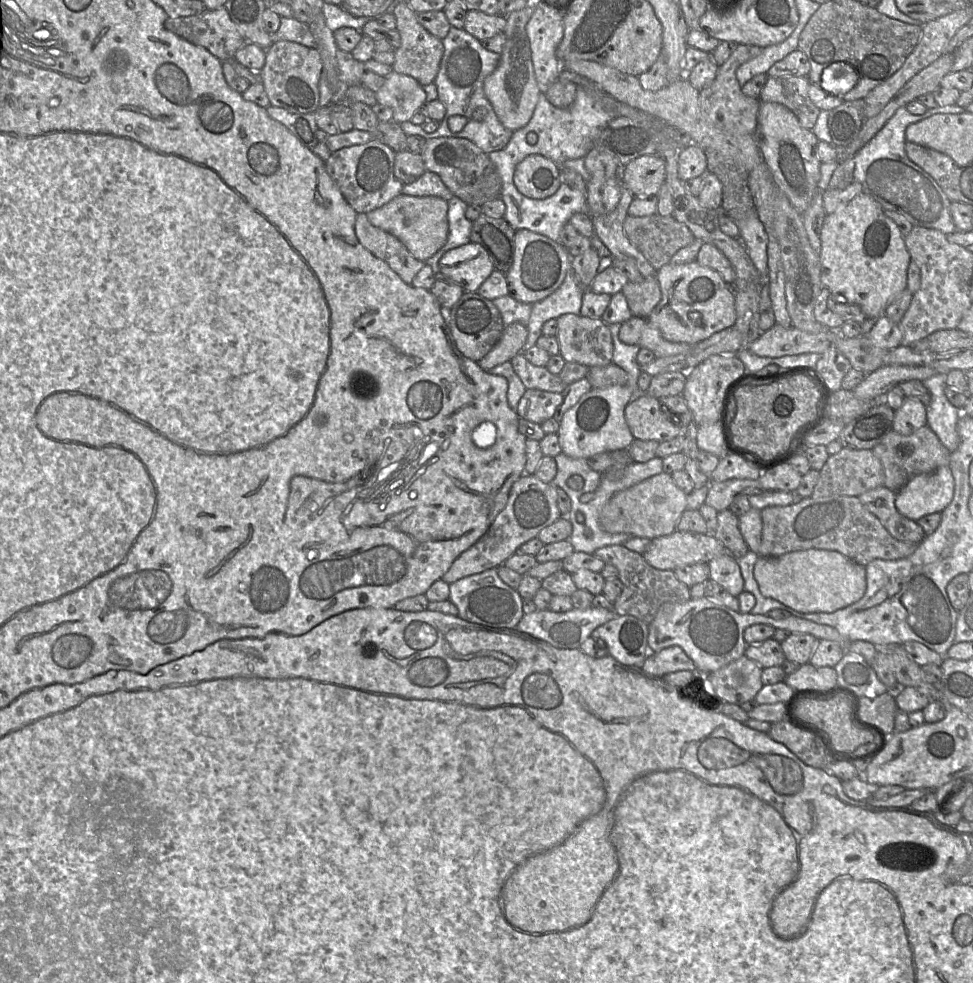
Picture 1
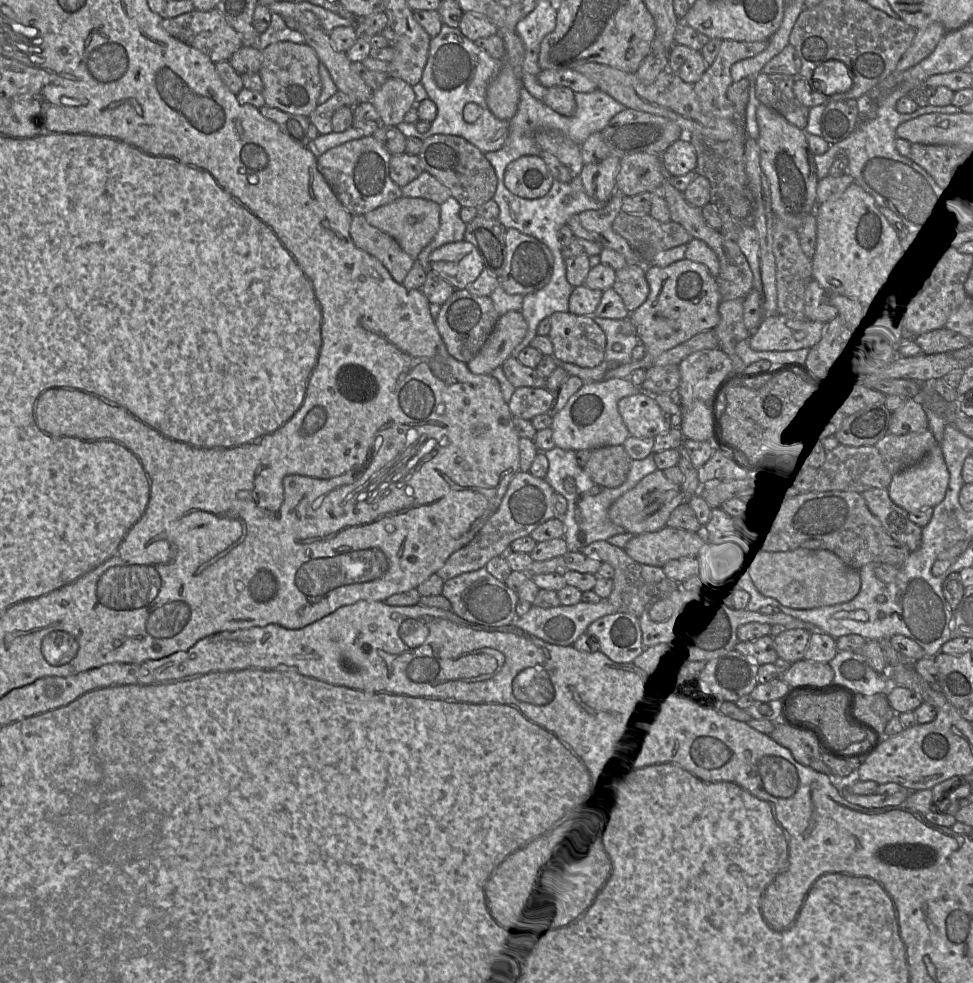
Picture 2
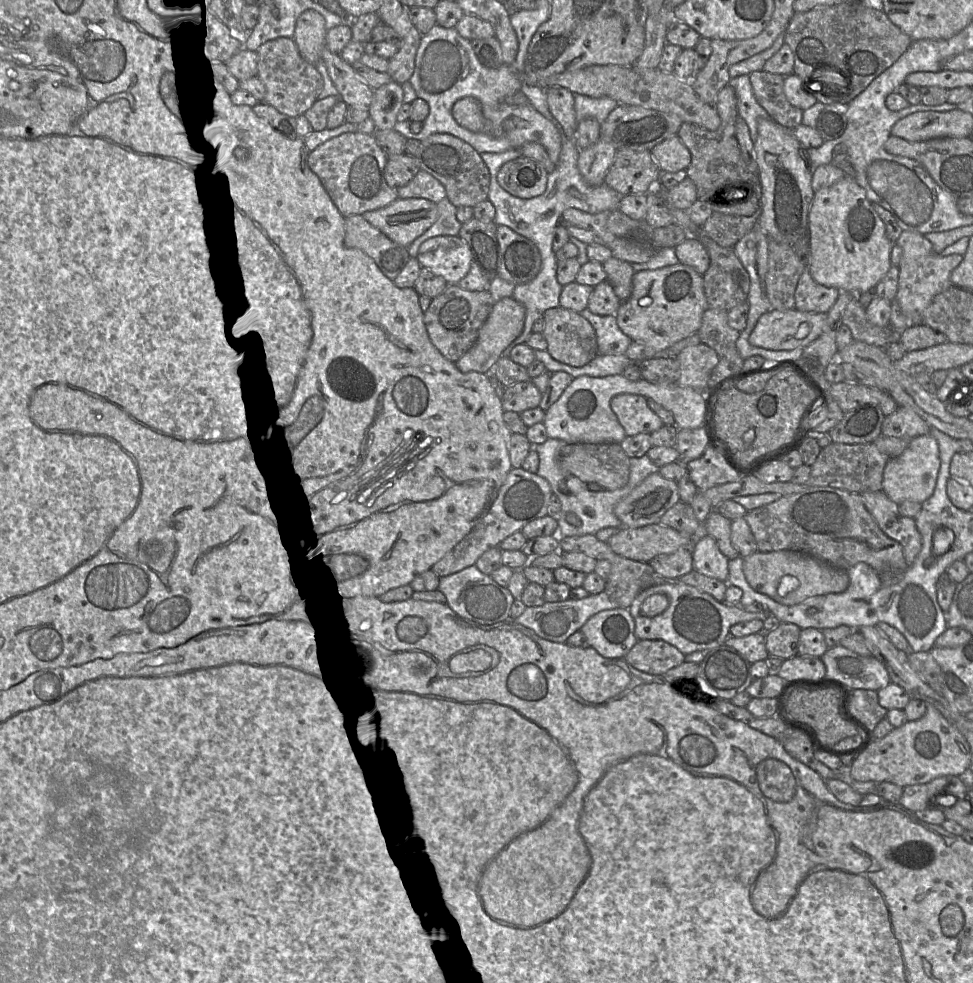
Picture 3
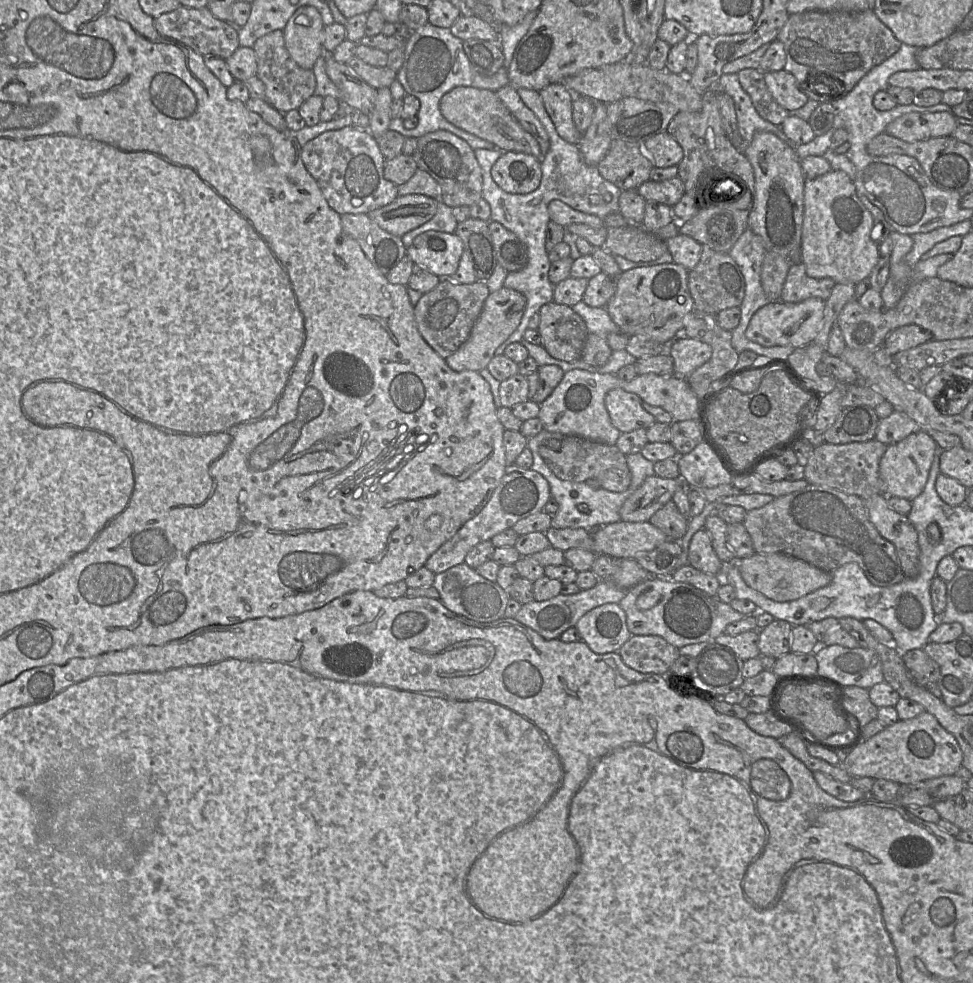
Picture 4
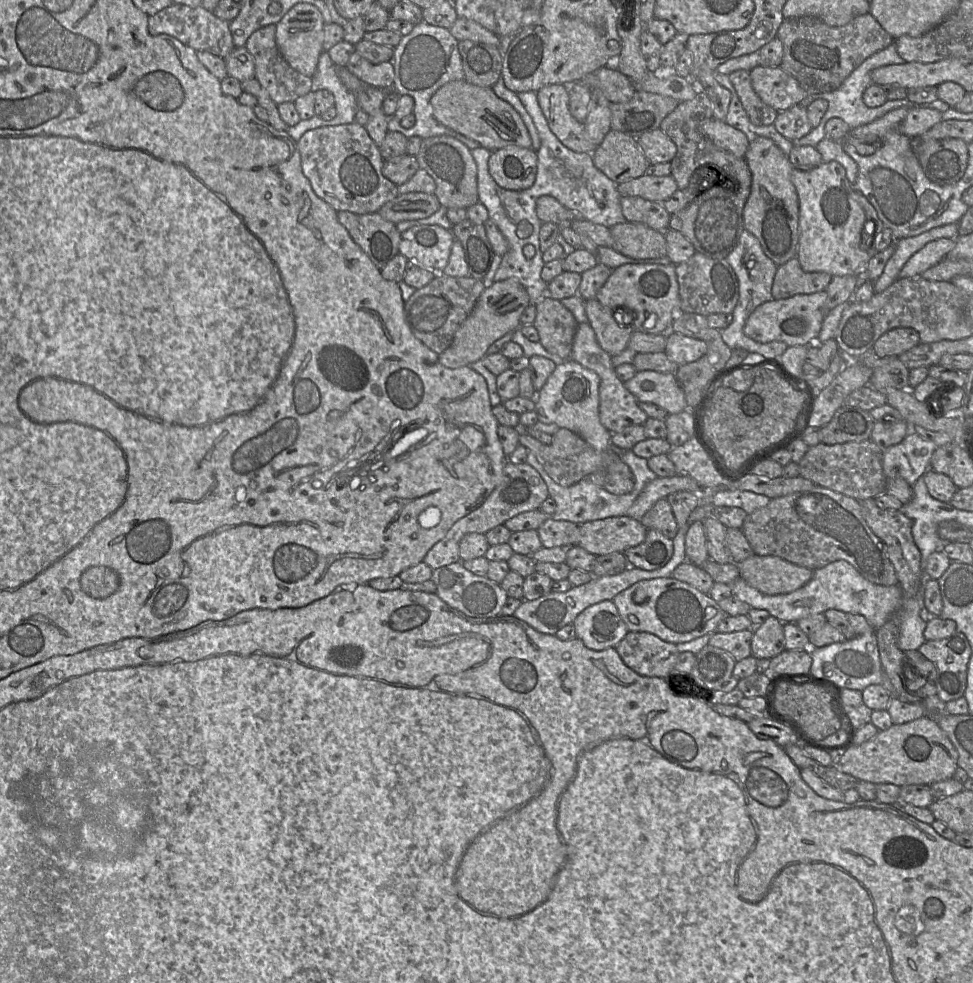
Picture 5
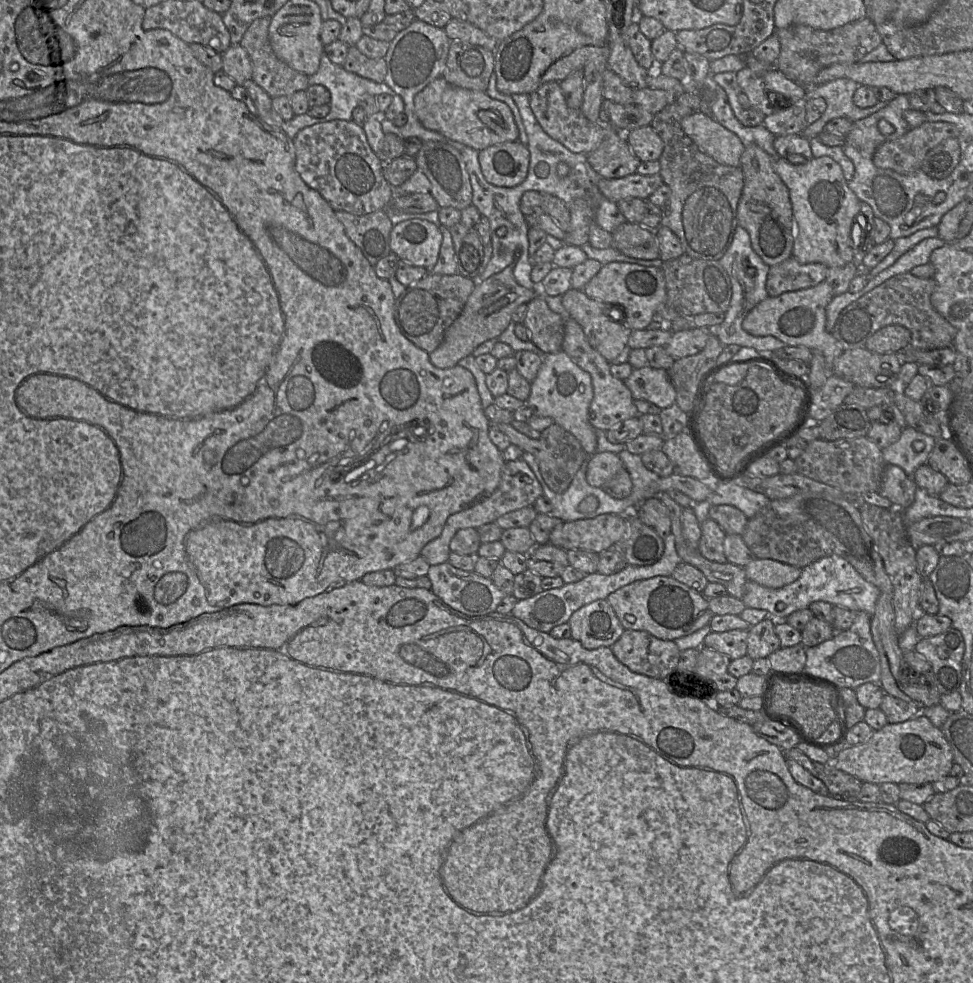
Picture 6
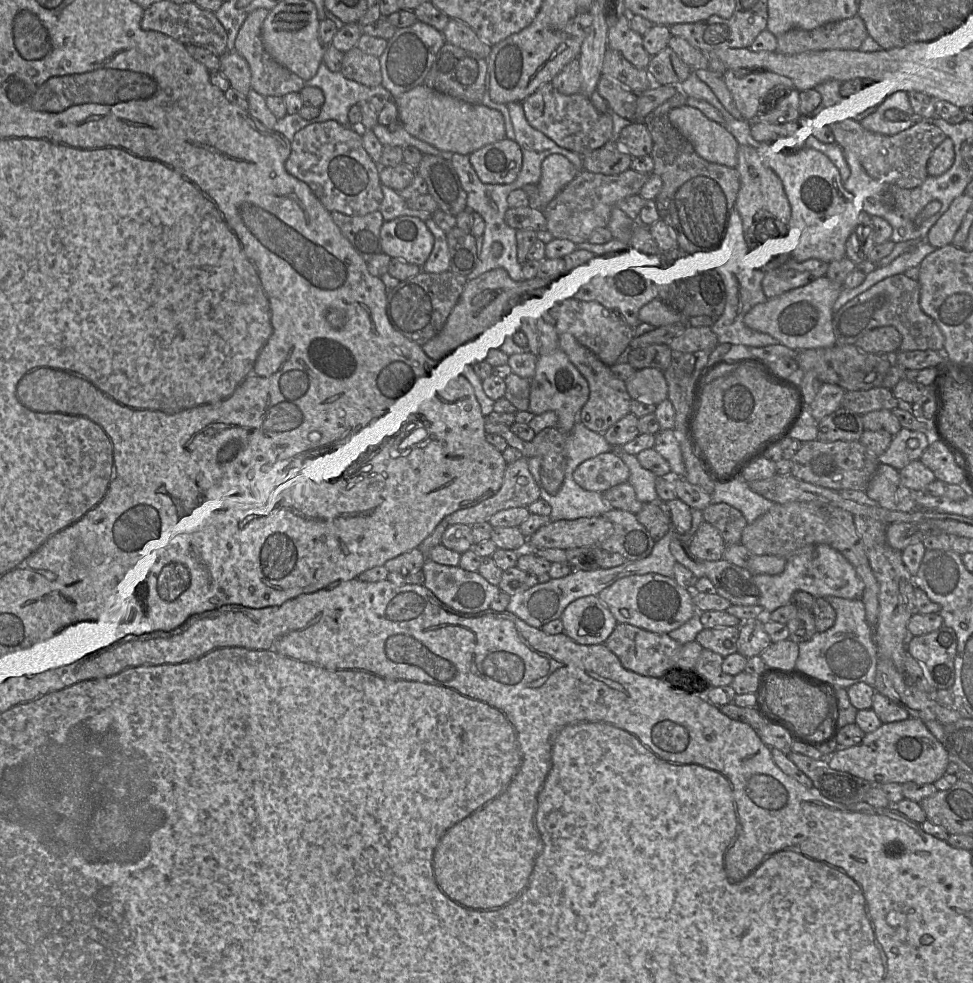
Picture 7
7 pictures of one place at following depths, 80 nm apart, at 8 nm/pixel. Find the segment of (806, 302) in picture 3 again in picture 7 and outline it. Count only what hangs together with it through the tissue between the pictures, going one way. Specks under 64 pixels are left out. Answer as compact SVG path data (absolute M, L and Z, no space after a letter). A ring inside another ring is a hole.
M792 254L768 269L764 269L762 289L768 299L777 297L789 290L802 287L809 282L826 275L828 263L817 258L800 259Z

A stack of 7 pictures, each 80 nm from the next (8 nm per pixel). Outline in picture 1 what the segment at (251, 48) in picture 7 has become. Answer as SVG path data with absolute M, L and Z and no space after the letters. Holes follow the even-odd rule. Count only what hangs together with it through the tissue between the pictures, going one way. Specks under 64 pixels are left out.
M281 40L266 50L265 65L260 71L261 83L270 105L295 114L314 113L319 107L320 78L323 63L317 48Z

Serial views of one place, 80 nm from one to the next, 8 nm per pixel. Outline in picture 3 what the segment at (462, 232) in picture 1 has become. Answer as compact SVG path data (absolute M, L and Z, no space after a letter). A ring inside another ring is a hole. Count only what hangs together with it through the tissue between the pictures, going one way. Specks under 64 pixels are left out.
M446 197L437 203L437 219L435 223L407 248L412 258L416 258L419 246L427 239L436 236L458 236L461 224L456 218L457 207Z

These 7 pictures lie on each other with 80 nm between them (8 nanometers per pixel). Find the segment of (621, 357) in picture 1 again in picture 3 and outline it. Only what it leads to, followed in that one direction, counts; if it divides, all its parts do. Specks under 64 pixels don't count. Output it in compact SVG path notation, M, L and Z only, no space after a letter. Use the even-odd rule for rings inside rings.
M588 308L580 312L595 330L598 344L598 355L626 354L632 340L622 332L614 316L601 316L592 313Z

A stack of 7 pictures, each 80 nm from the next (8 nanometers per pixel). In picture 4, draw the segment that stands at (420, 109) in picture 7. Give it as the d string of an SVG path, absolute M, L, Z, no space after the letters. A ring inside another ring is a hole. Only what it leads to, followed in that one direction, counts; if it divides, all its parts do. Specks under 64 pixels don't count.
M468 86L455 87L441 98L440 111L451 124L492 143L497 149L530 154L541 162L538 142L520 126L495 92Z

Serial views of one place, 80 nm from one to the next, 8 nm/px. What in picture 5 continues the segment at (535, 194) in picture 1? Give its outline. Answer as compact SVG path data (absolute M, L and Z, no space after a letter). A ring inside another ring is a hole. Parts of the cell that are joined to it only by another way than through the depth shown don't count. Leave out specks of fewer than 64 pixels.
M507 146L492 151L488 170L494 181L504 189L528 189L536 180L537 153L519 146Z

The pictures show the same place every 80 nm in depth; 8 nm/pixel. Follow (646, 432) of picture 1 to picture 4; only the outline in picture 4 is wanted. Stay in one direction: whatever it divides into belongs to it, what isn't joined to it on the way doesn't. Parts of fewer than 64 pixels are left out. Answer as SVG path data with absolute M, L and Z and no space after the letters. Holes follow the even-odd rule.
M622 389L610 390L605 396L610 420L621 433L637 429L647 430L656 419L643 408L640 397Z

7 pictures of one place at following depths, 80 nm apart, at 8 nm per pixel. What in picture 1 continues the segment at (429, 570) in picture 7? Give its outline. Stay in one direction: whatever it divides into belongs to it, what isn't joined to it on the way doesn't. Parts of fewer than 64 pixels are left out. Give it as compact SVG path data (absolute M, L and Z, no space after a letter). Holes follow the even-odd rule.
M492 568L461 578L449 585L449 600L457 607L458 617L474 624L495 628L516 628L522 617L523 598L504 583Z

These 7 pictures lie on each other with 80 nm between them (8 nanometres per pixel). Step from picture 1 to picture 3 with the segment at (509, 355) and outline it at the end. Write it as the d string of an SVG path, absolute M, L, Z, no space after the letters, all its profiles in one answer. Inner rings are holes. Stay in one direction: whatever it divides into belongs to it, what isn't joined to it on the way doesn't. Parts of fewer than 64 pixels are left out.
M513 297L502 298L495 302L492 310L479 330L474 345L455 363L463 373L480 372L490 374L495 363L503 356L505 349L521 335L524 328L525 308Z

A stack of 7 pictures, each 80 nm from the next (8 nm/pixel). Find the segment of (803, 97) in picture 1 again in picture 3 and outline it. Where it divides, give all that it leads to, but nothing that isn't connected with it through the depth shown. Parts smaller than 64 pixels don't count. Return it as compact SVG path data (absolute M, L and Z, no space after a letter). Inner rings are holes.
M759 70L750 73L749 78L757 102L775 122L789 129L802 124L803 110L793 106L785 96L784 75Z

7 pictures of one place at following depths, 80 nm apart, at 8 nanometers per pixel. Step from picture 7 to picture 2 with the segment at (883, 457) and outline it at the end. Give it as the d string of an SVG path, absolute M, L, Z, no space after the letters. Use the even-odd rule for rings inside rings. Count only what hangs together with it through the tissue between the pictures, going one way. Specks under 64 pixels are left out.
M937 444L918 463L893 475L887 490L893 503L910 513L940 504L945 498L949 478L941 448Z

